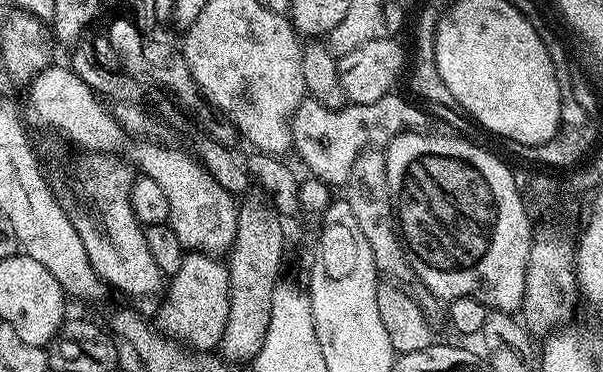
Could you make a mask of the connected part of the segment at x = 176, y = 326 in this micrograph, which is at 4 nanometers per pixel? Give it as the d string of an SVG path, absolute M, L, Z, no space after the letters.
M186 253L179 272L168 279L161 300L155 317L155 325L161 333L194 350L216 351L221 345L223 328L227 326L227 308L231 308L228 265L212 254Z

